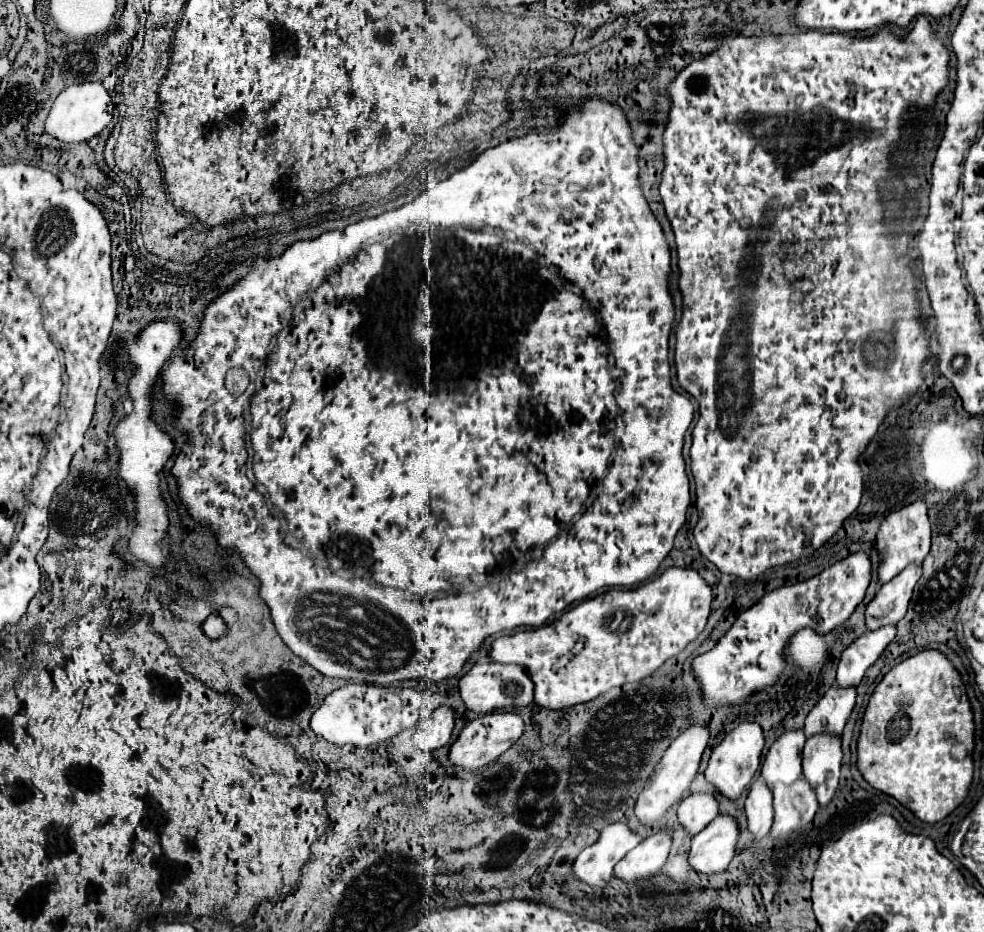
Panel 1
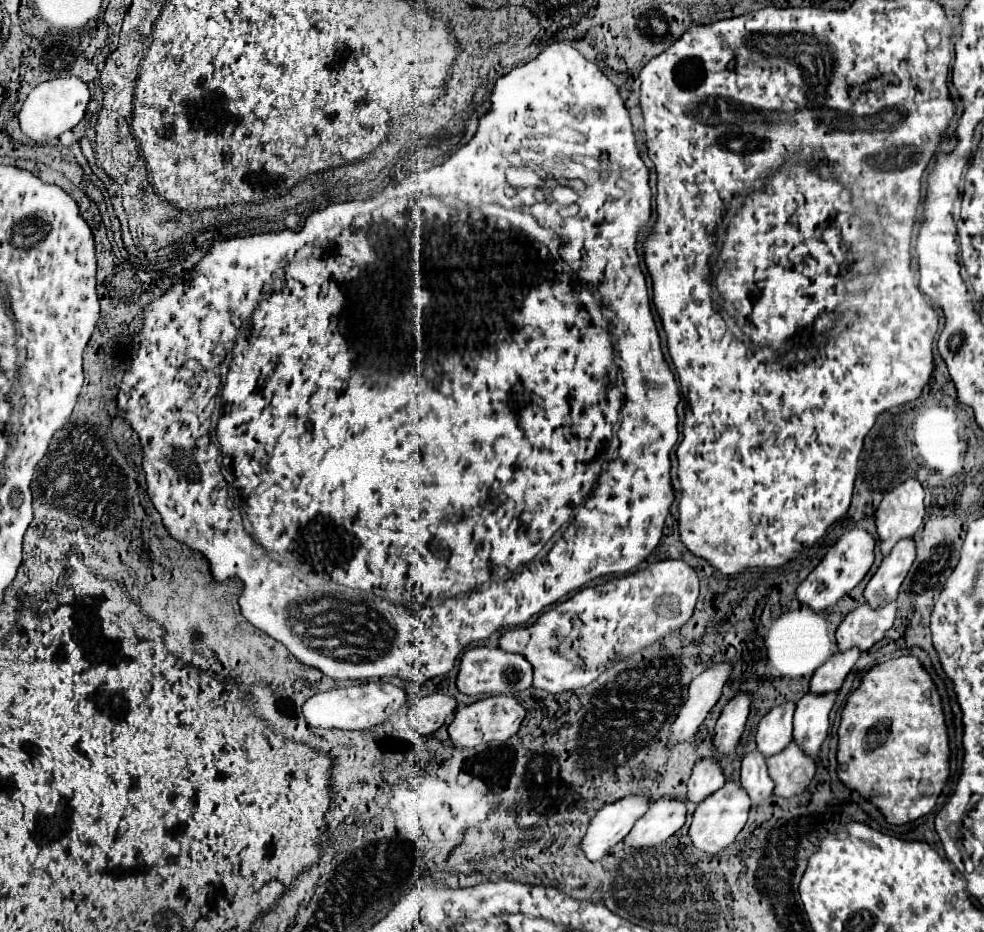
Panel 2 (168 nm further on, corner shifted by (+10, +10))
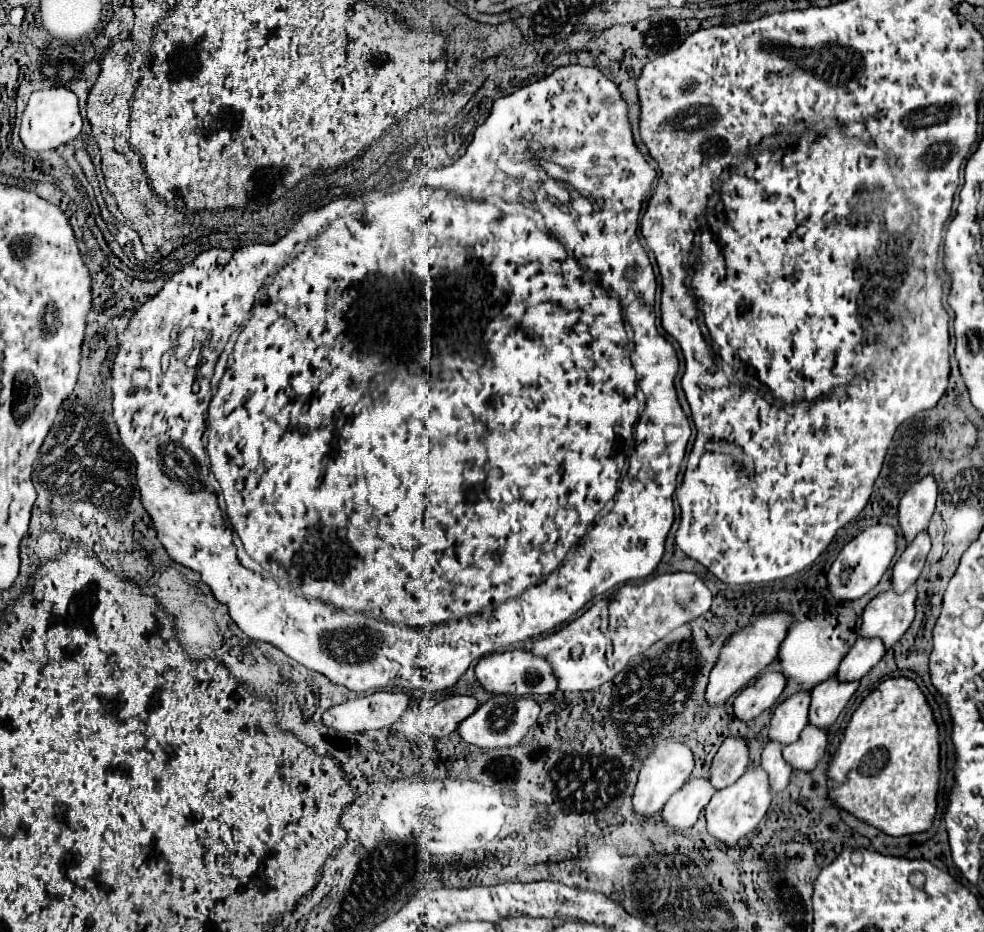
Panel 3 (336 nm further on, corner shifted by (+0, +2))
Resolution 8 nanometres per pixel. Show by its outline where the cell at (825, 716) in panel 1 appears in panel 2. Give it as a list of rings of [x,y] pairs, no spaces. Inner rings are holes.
[[[846,649],[846,651],[834,653],[826,661],[826,665],[816,669],[816,673],[810,681],[810,691],[814,691],[814,693],[838,691],[842,687],[842,681],[846,679],[846,675],[850,673],[854,663],[858,661],[860,653],[862,653],[860,649]]]

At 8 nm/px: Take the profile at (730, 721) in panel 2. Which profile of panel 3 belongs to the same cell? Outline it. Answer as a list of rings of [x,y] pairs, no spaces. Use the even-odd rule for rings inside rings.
[[[764,673],[754,685],[746,687],[736,699],[734,699],[734,715],[740,721],[752,721],[762,711],[770,709],[776,699],[780,697],[786,681],[782,673]]]

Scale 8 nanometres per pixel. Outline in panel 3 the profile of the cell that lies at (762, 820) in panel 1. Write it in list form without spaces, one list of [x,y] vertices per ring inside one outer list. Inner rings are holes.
[[[768,743],[762,751],[762,763],[760,767],[764,767],[764,771],[768,773],[768,783],[770,783],[770,793],[776,795],[780,791],[784,791],[790,783],[790,775],[792,775],[792,767],[782,759],[782,747],[776,743]]]

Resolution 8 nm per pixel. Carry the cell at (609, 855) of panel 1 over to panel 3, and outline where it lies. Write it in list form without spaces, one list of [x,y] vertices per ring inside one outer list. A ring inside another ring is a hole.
[[[674,737],[656,743],[656,749],[644,759],[638,775],[638,785],[632,797],[634,813],[638,813],[640,817],[654,817],[664,807],[664,803],[690,779],[692,767],[694,767],[692,751],[684,743],[676,741]]]

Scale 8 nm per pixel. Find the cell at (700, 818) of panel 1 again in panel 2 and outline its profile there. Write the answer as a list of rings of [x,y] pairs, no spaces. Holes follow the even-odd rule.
[[[702,757],[696,761],[690,783],[688,783],[688,799],[692,803],[700,803],[710,793],[724,787],[726,775],[716,757]]]

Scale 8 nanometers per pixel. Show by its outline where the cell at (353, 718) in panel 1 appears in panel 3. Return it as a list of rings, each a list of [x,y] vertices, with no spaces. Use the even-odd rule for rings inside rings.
[[[376,691],[372,695],[352,699],[330,707],[322,721],[340,733],[364,733],[396,723],[408,709],[408,695],[394,691]]]

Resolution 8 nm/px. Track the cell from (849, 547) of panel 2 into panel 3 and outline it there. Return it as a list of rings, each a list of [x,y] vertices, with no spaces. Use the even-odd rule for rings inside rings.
[[[874,525],[862,531],[858,537],[854,537],[838,555],[838,559],[832,563],[826,579],[828,579],[828,591],[836,601],[852,601],[860,599],[868,591],[872,591],[884,571],[888,569],[892,557],[896,553],[896,531],[890,525]]]

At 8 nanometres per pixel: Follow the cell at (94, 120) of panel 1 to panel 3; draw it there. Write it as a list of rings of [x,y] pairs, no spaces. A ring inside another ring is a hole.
[[[58,87],[58,89],[34,91],[30,95],[30,101],[26,105],[26,111],[22,115],[22,125],[20,125],[20,139],[26,149],[38,151],[38,153],[50,151],[76,139],[80,131],[82,131],[82,115],[80,115],[76,93],[72,93],[66,87]]]

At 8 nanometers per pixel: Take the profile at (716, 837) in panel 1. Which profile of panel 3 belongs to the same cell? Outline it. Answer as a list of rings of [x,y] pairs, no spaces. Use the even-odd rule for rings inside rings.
[[[762,767],[748,769],[734,785],[728,789],[720,789],[714,793],[706,807],[706,821],[708,821],[708,833],[722,841],[728,847],[734,847],[740,839],[744,839],[748,833],[756,829],[756,825],[764,819],[768,807],[770,807],[772,795],[768,793],[768,777]]]

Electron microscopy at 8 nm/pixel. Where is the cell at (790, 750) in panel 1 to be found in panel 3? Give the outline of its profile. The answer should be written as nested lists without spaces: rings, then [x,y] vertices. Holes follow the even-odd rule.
[[[796,693],[784,703],[780,703],[772,715],[770,739],[780,745],[790,745],[800,739],[802,729],[808,725],[810,693]]]

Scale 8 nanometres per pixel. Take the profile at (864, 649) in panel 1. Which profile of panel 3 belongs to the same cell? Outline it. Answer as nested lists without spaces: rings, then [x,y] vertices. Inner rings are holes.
[[[916,587],[904,591],[902,595],[892,589],[876,595],[864,609],[858,635],[864,639],[880,639],[884,647],[890,649],[910,627],[914,619],[914,601]]]

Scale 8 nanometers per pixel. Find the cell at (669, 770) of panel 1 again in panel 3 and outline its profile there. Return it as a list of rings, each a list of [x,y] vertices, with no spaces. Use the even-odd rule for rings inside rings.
[[[770,613],[770,615],[760,615],[752,625],[736,631],[728,643],[724,643],[724,649],[714,665],[714,669],[710,671],[710,681],[708,681],[708,689],[706,689],[706,703],[710,707],[718,707],[724,705],[728,697],[732,697],[736,691],[748,687],[748,683],[760,673],[764,671],[764,667],[768,663],[772,663],[778,655],[778,647],[786,637],[790,625],[790,615],[788,613]]]

